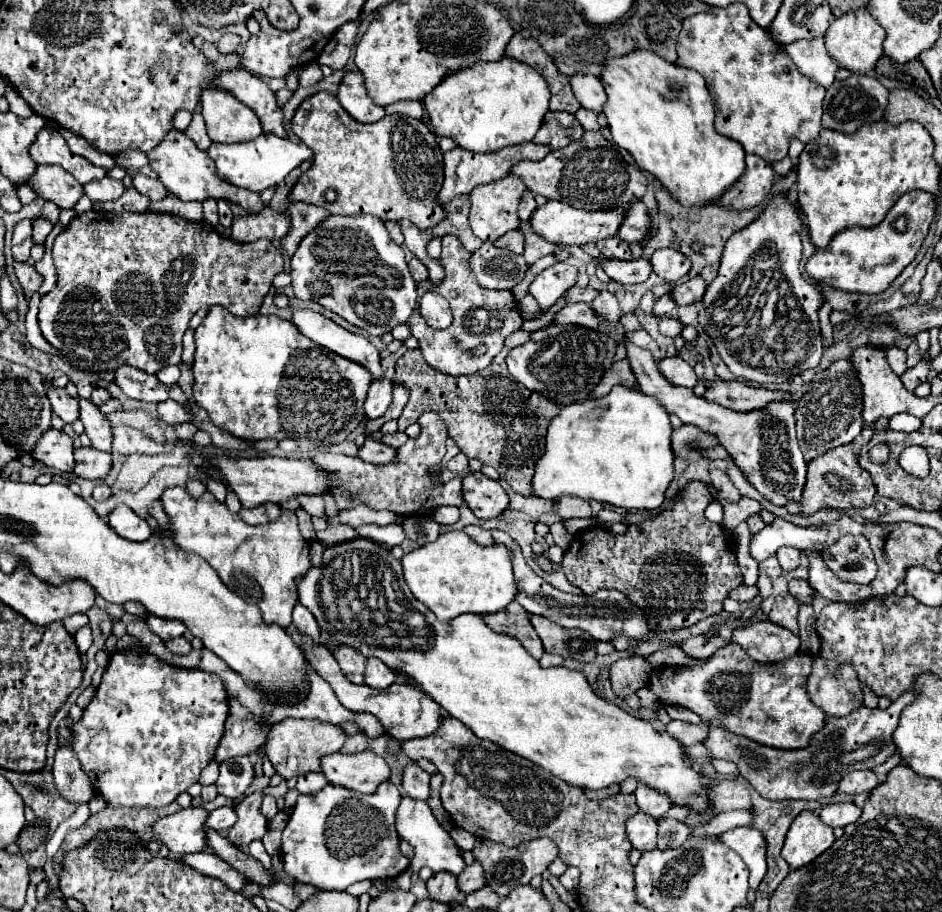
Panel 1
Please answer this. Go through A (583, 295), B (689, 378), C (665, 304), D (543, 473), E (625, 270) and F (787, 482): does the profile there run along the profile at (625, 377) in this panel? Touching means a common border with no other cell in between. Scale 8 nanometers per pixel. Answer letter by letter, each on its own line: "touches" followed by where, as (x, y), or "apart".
A: apart
B: apart
C: apart
D: touches (610, 391)
E: apart
F: touches (631, 369)

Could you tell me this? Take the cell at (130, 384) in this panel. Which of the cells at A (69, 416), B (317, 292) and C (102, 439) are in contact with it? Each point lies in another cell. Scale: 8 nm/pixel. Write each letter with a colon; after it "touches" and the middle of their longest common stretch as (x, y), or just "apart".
A: apart
B: apart
C: apart

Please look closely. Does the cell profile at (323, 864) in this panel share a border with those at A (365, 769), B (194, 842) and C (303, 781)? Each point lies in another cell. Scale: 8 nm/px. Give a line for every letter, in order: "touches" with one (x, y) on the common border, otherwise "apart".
A: touches (356, 789)
B: apart
C: touches (315, 791)

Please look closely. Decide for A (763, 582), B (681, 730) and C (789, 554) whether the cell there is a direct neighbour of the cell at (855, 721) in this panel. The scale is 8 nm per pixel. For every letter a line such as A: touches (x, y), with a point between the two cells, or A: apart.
A: apart
B: touches (707, 735)
C: apart

